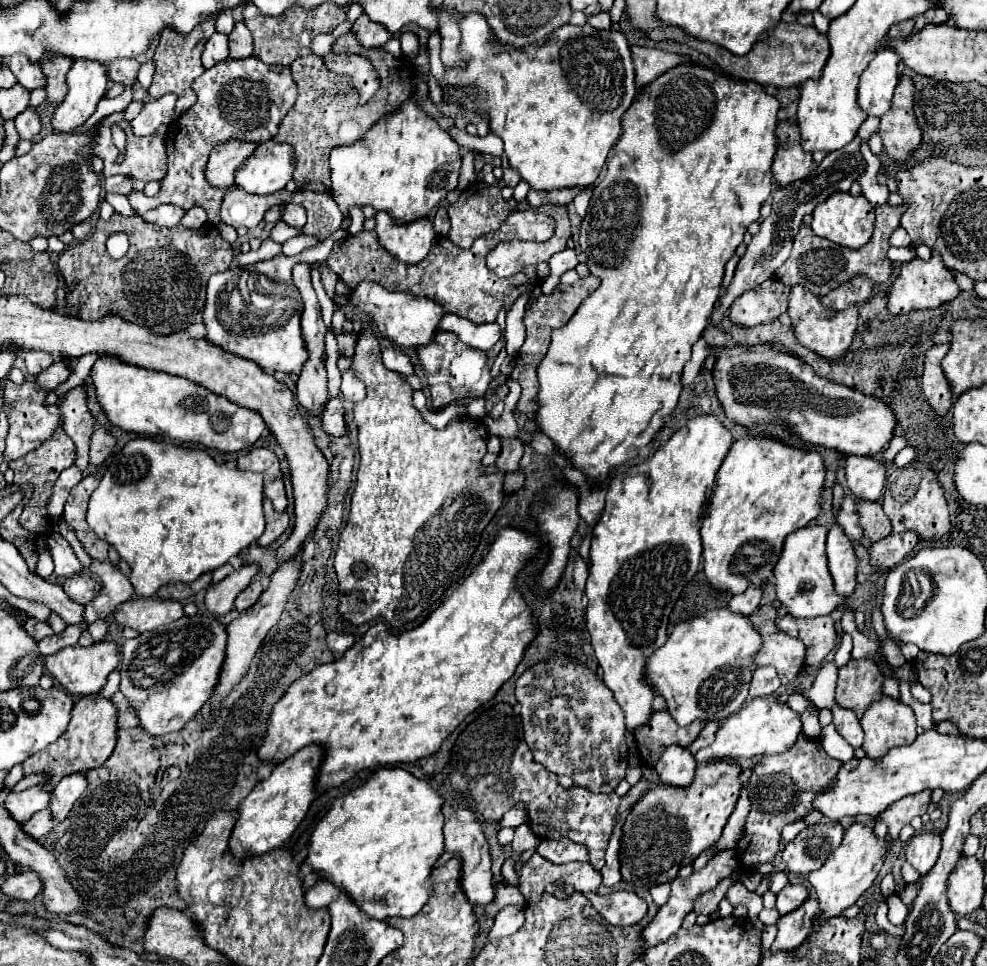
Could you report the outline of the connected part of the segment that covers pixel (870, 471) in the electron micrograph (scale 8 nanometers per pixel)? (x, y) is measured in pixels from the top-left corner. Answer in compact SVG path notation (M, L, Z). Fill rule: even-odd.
M849 456L845 464L845 482L857 498L877 502L885 486L885 466L869 456Z

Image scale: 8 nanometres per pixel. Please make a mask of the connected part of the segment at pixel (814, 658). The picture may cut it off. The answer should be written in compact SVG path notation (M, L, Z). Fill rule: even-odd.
M787 614L787 616L777 618L775 626L777 626L777 630L781 630L789 636L795 636L805 644L805 648L807 648L805 662L803 662L805 670L819 668L837 644L837 634L835 634L831 616L803 620L803 618L795 618L795 616Z

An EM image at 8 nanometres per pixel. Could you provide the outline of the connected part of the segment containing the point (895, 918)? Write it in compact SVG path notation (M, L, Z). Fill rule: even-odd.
M893 893L888 900L888 919L895 926L901 926L905 923L905 918L908 915L908 909L902 902L900 897Z

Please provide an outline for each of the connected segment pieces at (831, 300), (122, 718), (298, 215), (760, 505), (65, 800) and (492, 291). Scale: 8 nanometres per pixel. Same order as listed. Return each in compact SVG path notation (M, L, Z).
M857 278L855 282L845 282L843 286L837 286L831 290L831 294L821 298L821 304L829 310L841 312L849 306L859 306L871 296L871 282L865 278Z
M115 692L111 696L111 702L117 708L117 728L129 728L129 726L137 726L137 718L135 718L135 710L131 710L131 706L127 706L127 700L123 698L121 692Z
M287 204L285 210L283 210L283 222L287 222L289 226L293 228L303 228L305 226L305 220L307 220L307 212L301 204Z
M745 436L733 442L727 458L723 460L715 488L709 499L707 514L701 518L700 534L703 538L703 572L707 582L729 594L741 594L749 586L761 588L773 578L773 568L781 556L785 538L807 526L819 514L819 496L825 480L823 460L817 452L785 446L763 436Z
M69 774L55 786L49 806L53 822L61 822L69 814L75 800L83 794L85 788L87 788L87 780L83 774Z
M533 210L511 212L499 230L485 234L483 238L477 238L473 242L473 246L467 250L459 250L447 238L437 236L427 258L413 266L401 264L395 260L389 262L389 256L379 246L375 232L359 232L359 234L349 234L343 240L335 242L335 246L327 258L327 266L345 280L347 288L357 286L361 280L371 280L371 282L379 282L387 290L405 292L405 294L413 294L413 296L427 296L427 298L435 300L437 304L445 306L447 312L457 314L461 318L469 318L475 324L495 322L499 310L509 312L521 294L533 290L535 286L541 286L543 280L537 276L535 266L525 268L523 272L519 272L511 278L493 276L485 264L485 256L491 252L491 248L495 248L499 242L503 242L507 238L545 242L553 236L553 228L555 228L555 220L551 216L545 216L545 214L539 214Z

